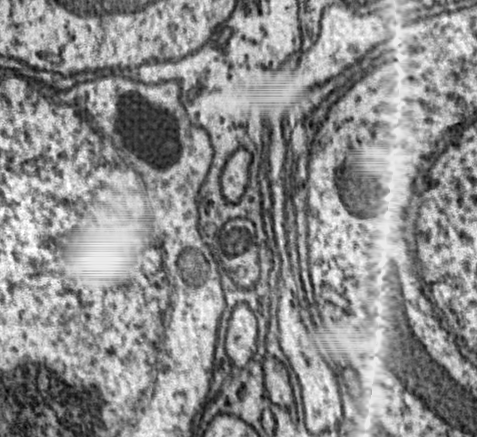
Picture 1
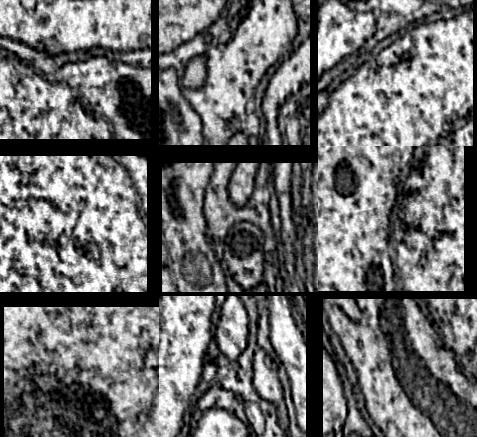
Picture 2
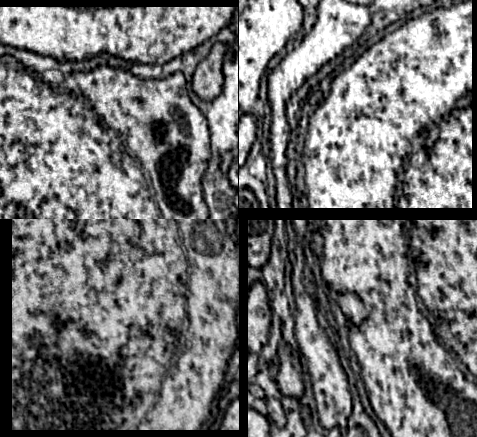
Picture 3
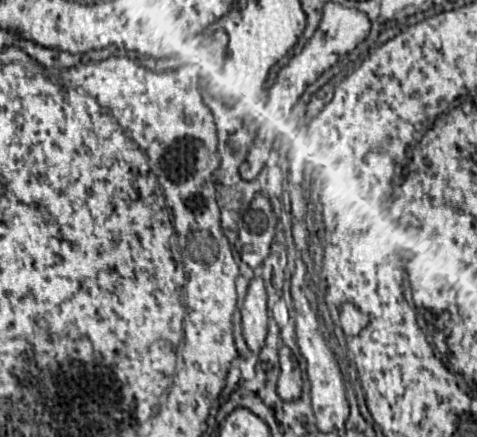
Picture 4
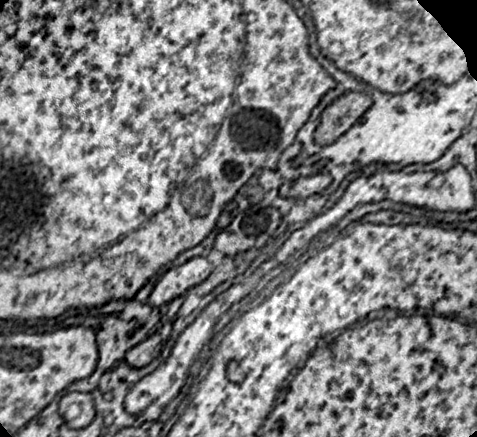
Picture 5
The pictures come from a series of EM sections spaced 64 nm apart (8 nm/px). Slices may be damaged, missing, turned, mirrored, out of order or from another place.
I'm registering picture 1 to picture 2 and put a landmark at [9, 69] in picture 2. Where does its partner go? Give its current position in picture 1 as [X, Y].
[18, 84]

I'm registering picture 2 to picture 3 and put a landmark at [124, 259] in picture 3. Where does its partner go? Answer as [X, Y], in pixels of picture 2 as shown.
[101, 277]

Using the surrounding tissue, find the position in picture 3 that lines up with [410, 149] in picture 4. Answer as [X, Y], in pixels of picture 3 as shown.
[410, 143]

